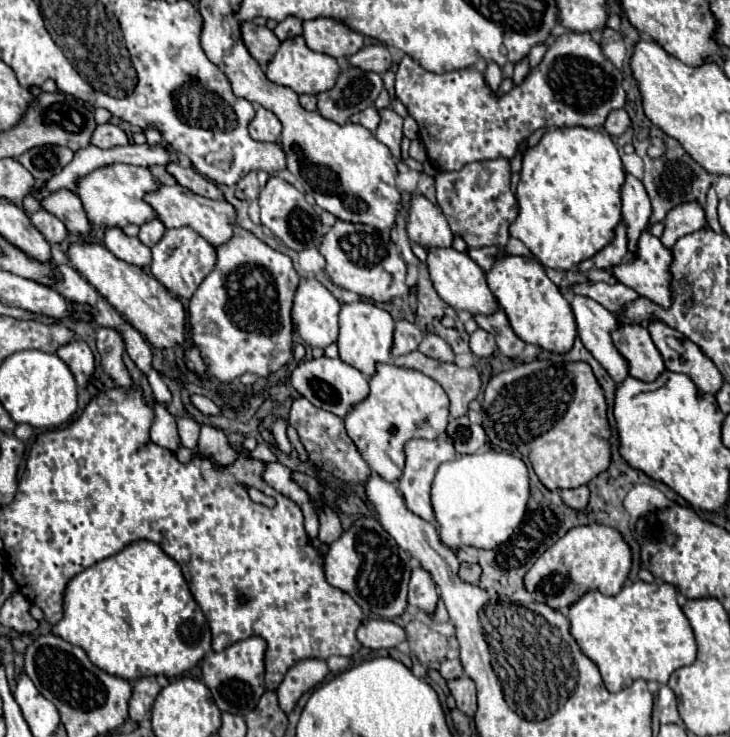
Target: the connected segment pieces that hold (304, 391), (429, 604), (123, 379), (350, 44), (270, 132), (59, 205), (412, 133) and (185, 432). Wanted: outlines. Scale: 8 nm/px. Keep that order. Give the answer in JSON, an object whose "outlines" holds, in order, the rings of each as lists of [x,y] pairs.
{"outlines":[[[[328,357],[304,361],[302,365],[298,365],[292,371],[290,381],[296,387],[296,391],[302,397],[306,397],[312,405],[316,405],[324,411],[330,411],[338,417],[346,417],[356,403],[360,403],[368,397],[368,391],[370,391],[366,375],[362,375],[358,369],[346,365],[342,359],[328,359]]],[[[416,567],[410,579],[408,603],[416,605],[422,613],[432,613],[436,609],[436,601],[438,601],[438,591],[432,575],[426,569]]],[[[100,327],[96,347],[102,355],[102,367],[104,371],[116,381],[118,387],[128,389],[132,385],[132,379],[122,363],[122,353],[124,353],[124,341],[122,335],[116,329],[110,327]]],[[[318,17],[304,21],[304,39],[312,51],[320,51],[332,57],[346,57],[356,53],[364,45],[364,37],[352,31],[342,21],[330,17]]],[[[256,107],[256,117],[250,123],[250,135],[256,141],[280,141],[282,123],[276,115],[264,107]]],[[[56,191],[42,201],[42,207],[56,215],[72,235],[86,235],[92,231],[92,223],[86,217],[82,201],[72,191]]],[[[407,116],[404,118],[403,134],[409,140],[415,140],[419,137],[418,125],[417,125],[416,121],[414,121],[414,119],[412,119],[412,117],[410,117],[410,116]]],[[[180,417],[178,419],[178,437],[184,447],[196,449],[198,437],[200,437],[200,425],[190,417]]]]}

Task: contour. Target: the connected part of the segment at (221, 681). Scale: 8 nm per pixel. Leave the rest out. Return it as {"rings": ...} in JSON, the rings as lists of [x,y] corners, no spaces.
{"rings":[[[248,637],[242,641],[232,643],[220,653],[208,653],[202,661],[202,675],[204,683],[210,689],[214,703],[220,711],[234,713],[234,715],[248,715],[252,707],[260,701],[260,695],[266,691],[264,687],[264,651],[266,643],[260,637]]]}

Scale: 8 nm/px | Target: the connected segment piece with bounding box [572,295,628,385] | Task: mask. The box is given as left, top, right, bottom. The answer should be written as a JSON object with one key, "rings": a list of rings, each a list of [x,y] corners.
{"rings":[[[576,295],[572,311],[578,325],[578,335],[594,359],[608,371],[612,381],[620,385],[628,377],[628,361],[612,343],[612,331],[620,325],[618,319],[590,297]]]}

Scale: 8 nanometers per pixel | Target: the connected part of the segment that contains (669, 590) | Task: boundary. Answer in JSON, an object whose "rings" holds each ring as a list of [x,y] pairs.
{"rings":[[[636,581],[614,597],[590,591],[570,607],[570,629],[582,651],[598,665],[608,691],[620,691],[636,679],[668,683],[676,669],[696,661],[692,627],[670,583]]]}

